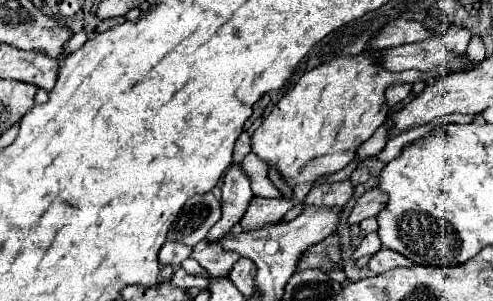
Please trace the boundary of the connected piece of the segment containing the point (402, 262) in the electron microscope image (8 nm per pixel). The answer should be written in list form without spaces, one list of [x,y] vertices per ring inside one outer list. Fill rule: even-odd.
[[[381,248],[381,250],[369,260],[369,268],[371,268],[375,274],[387,272],[387,270],[391,270],[391,268],[399,268],[399,266],[409,268],[409,266],[413,266],[413,262],[407,260],[405,256],[401,256],[399,252],[385,250],[385,248]]]

